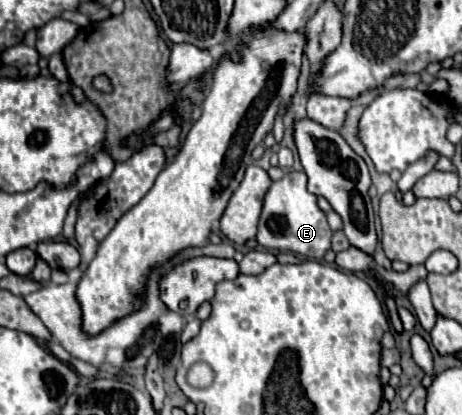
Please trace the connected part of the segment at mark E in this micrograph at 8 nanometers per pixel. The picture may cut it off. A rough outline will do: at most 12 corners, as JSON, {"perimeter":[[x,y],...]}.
{"perimeter":[[287,172],[265,194],[257,242],[323,260],[331,228]]}

